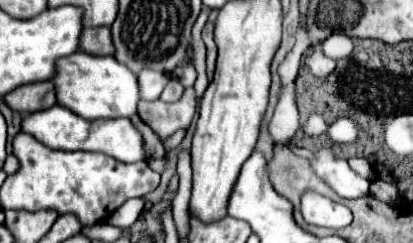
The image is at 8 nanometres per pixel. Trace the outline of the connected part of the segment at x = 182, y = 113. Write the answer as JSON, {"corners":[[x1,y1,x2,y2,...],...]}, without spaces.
{"corners":[[187,88,183,98,173,104,165,104,161,100,139,102,141,120,149,124,159,134,159,138,169,136,183,126,189,126,195,112,197,112,197,100,195,100,193,88]]}

